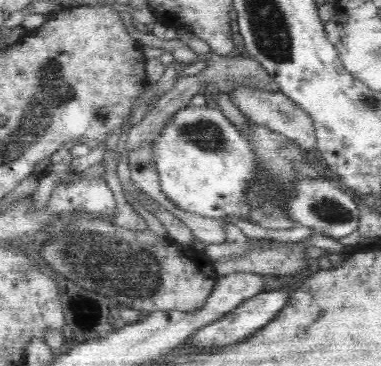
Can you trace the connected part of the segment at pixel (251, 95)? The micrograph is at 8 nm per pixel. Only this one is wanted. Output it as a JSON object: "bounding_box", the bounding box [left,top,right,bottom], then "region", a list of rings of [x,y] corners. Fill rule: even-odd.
{"bounding_box":[228,86,318,159],"region":[[[236,86],[228,92],[234,105],[256,125],[267,127],[276,133],[282,134],[289,140],[293,140],[299,147],[308,151],[310,156],[318,159],[317,137],[313,128],[311,117],[299,105],[293,103],[284,92],[267,92],[258,88]]]}

